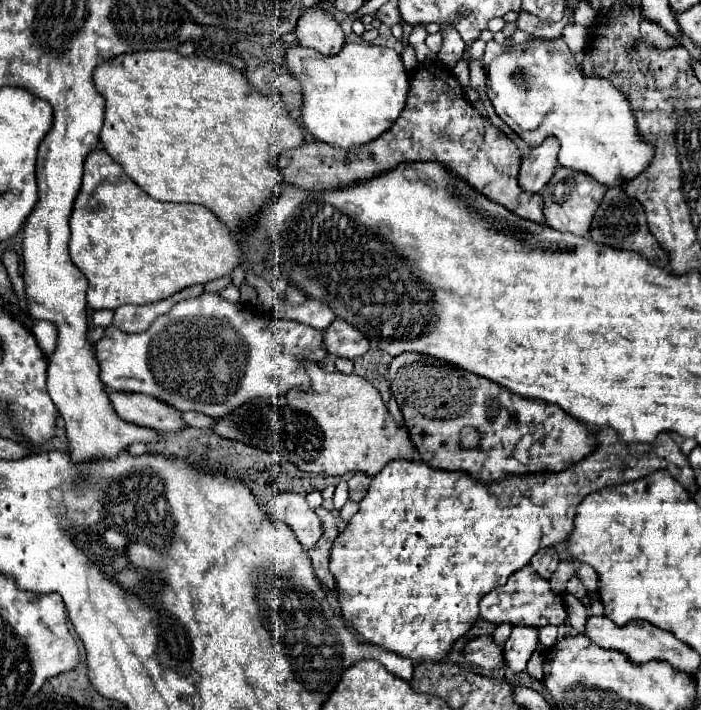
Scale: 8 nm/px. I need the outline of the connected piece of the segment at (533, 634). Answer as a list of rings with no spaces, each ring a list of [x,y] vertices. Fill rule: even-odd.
[[[515,626],[503,646],[503,662],[513,672],[523,672],[529,656],[537,646],[537,628]]]

